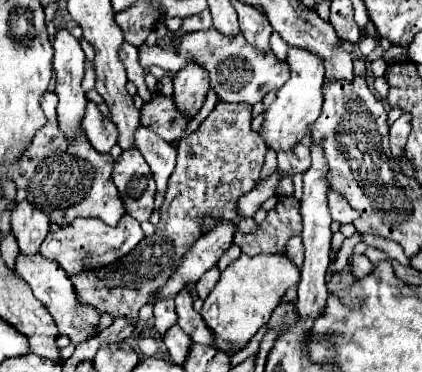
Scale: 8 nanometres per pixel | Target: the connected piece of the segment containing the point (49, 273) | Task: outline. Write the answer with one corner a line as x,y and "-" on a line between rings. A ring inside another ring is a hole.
20,254
18,262
16,262
16,274
20,274
30,284
34,296
48,308
48,312
56,320
56,326
60,328
60,334
70,336
72,344
80,344
80,342
90,340
92,336
100,334
98,332
100,314
90,304
82,304
78,300
76,290
72,288
72,282
66,276
66,272
60,268
60,264
56,264
52,260
44,260
40,254
36,254
34,258
26,258
26,256

